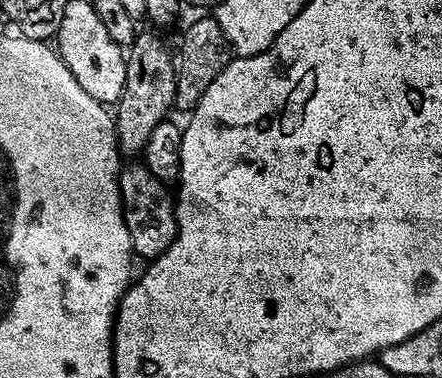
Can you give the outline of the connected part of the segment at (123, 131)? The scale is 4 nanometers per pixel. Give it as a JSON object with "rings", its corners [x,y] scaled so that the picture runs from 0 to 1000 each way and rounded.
{"rings":[[[321,79],[283,148],[283,222],[260,275],[265,386],[271,407],[317,413],[351,331],[385,312],[382,291],[396,283],[400,243],[400,169],[394,138],[353,93],[353,79]]]}

